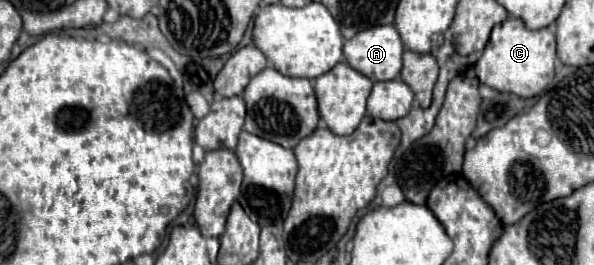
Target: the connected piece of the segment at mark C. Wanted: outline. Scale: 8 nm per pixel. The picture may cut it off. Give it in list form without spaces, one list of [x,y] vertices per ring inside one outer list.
[[[508,18],[494,26],[490,40],[476,62],[479,82],[498,92],[514,92],[520,98],[538,96],[554,78],[556,38],[548,28],[528,30],[522,20]]]

